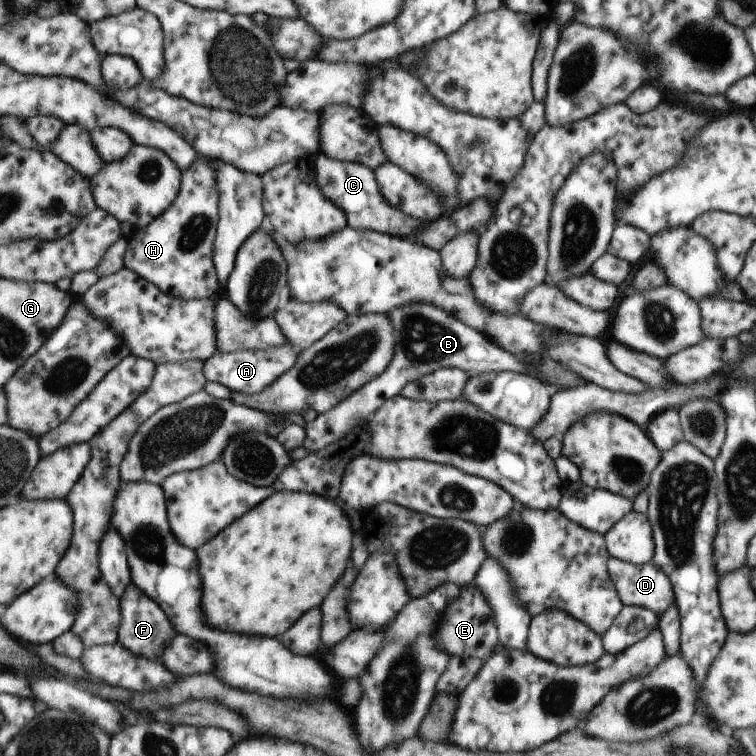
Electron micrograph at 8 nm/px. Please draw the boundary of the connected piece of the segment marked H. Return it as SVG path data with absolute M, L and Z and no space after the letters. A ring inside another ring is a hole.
M200 155L195 164L182 172L182 187L171 208L146 228L135 230L127 237L124 267L182 300L218 297L213 248L220 194L216 190L216 174L212 176L214 170L210 170L210 160L210 156Z

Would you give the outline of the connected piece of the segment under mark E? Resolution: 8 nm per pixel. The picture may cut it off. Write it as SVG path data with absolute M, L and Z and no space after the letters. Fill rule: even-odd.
M473 583L462 587L462 594L448 604L442 620L436 630L438 648L444 650L449 657L480 658L487 660L494 654L494 648L499 644L498 630L494 624L494 614L486 598Z

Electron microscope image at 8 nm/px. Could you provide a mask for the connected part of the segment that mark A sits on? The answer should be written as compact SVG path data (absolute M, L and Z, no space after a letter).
M291 344L274 346L270 350L239 350L231 353L216 352L212 358L204 362L203 371L207 381L219 382L229 388L231 392L240 392L246 395L258 394L268 388L279 378L294 367L298 351Z

